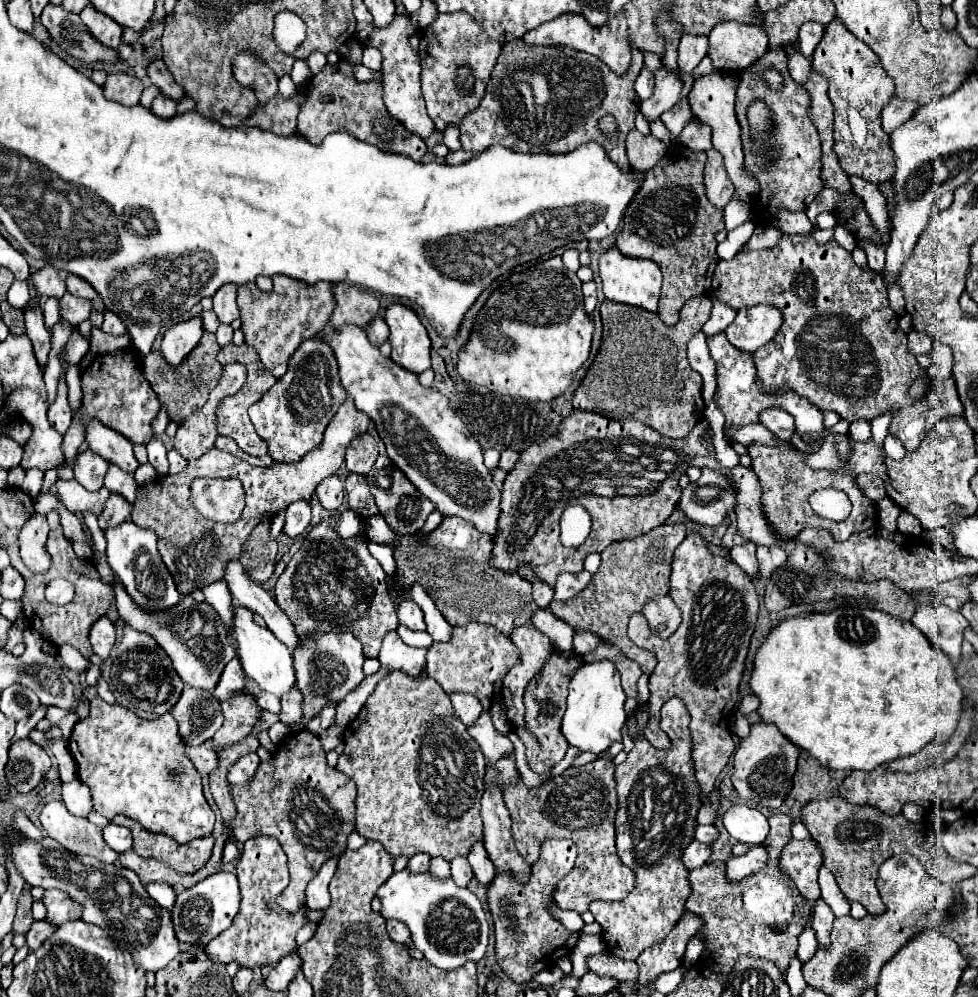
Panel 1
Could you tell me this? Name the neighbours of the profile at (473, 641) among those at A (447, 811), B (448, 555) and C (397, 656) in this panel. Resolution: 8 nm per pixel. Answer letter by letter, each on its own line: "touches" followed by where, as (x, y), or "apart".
A: touches (437, 683)
B: touches (483, 623)
C: touches (425, 661)

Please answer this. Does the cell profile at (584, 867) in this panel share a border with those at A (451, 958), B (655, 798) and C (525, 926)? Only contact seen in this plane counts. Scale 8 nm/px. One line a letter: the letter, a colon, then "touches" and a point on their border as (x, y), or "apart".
A: apart
B: touches (616, 850)
C: touches (573, 865)

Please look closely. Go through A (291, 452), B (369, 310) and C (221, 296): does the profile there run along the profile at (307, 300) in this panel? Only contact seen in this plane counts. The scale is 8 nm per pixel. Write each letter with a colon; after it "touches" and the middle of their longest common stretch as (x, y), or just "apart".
A: touches (294, 351)
B: touches (333, 305)
C: touches (236, 303)

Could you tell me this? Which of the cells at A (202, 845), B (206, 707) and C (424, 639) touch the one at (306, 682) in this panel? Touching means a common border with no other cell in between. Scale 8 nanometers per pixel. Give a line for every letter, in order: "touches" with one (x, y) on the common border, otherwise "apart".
A: apart
B: apart
C: apart

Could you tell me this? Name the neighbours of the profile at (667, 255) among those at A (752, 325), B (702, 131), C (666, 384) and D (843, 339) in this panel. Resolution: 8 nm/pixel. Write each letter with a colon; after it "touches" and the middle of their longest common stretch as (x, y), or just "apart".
A: apart
B: touches (690, 149)
C: touches (680, 311)
D: touches (711, 277)

